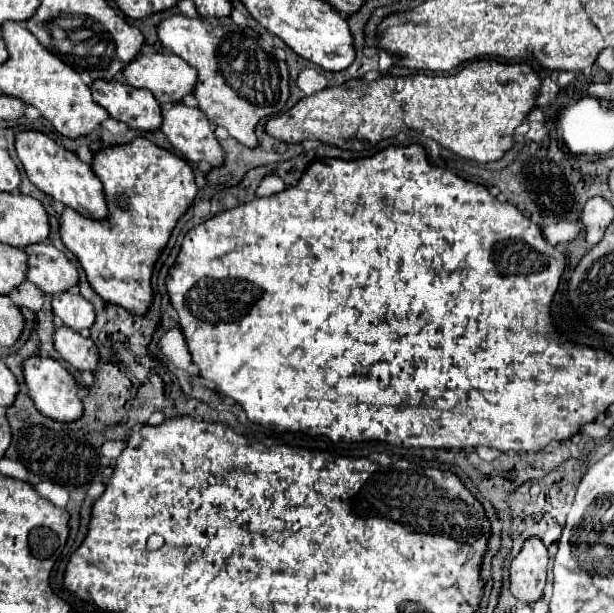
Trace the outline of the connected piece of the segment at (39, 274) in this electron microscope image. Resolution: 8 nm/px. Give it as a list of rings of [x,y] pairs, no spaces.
[[[45,241],[45,243],[29,245],[25,249],[25,253],[27,253],[27,273],[25,273],[27,281],[37,285],[43,293],[55,295],[55,293],[67,291],[67,289],[77,285],[77,269],[75,269],[75,265],[59,249],[55,249],[51,243]]]

